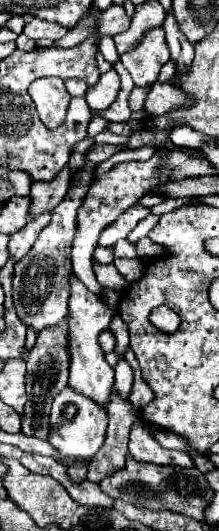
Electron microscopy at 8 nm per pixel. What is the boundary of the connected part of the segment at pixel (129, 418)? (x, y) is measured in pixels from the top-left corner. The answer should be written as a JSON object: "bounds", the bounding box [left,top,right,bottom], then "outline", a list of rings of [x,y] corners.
{"bounds":[88,391,136,483],"outline":[[[112,391],[112,399],[108,403],[108,431],[106,441],[98,455],[90,461],[88,479],[94,483],[100,483],[114,471],[122,469],[126,465],[128,457],[128,435],[130,427],[136,421],[134,409],[128,401],[120,399],[116,391]]]}

